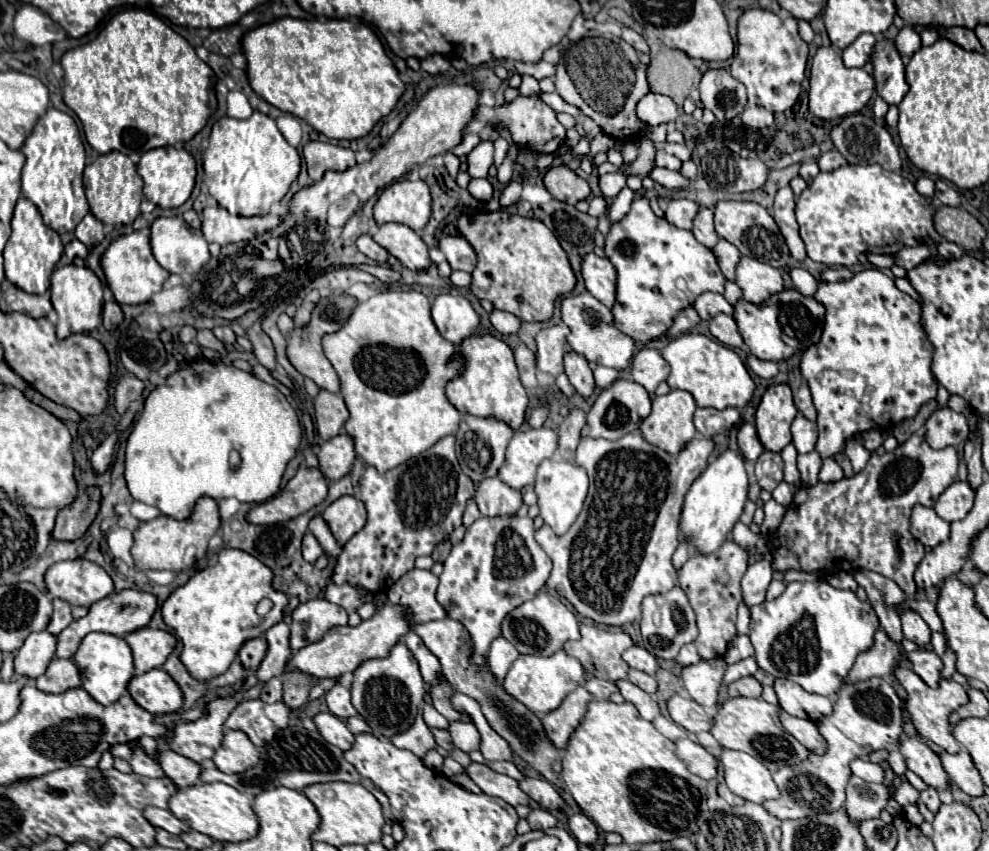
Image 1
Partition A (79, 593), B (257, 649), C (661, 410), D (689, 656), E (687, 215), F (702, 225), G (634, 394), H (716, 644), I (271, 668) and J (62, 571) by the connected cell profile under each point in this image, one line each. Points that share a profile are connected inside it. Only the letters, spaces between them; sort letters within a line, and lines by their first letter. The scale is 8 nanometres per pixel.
A J
B
C
D
E
F
G
H
I

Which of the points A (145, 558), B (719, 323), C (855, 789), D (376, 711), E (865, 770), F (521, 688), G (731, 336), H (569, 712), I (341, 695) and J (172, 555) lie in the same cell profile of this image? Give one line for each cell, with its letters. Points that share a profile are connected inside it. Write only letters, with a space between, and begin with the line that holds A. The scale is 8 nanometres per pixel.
A J
B G
C
D
E
F
H
I

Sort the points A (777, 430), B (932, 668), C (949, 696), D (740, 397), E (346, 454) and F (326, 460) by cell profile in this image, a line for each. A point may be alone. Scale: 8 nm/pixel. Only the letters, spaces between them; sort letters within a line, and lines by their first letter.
A
B
C
D
E F

